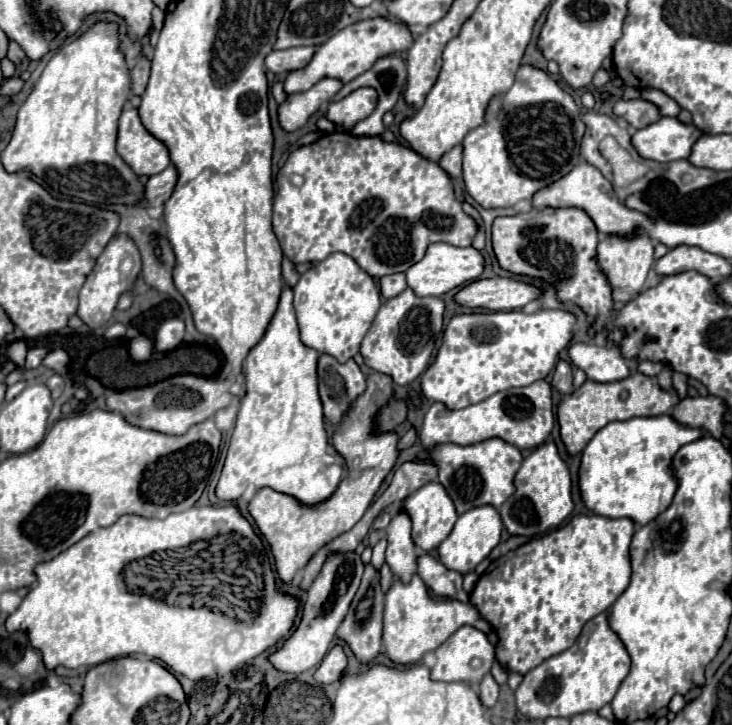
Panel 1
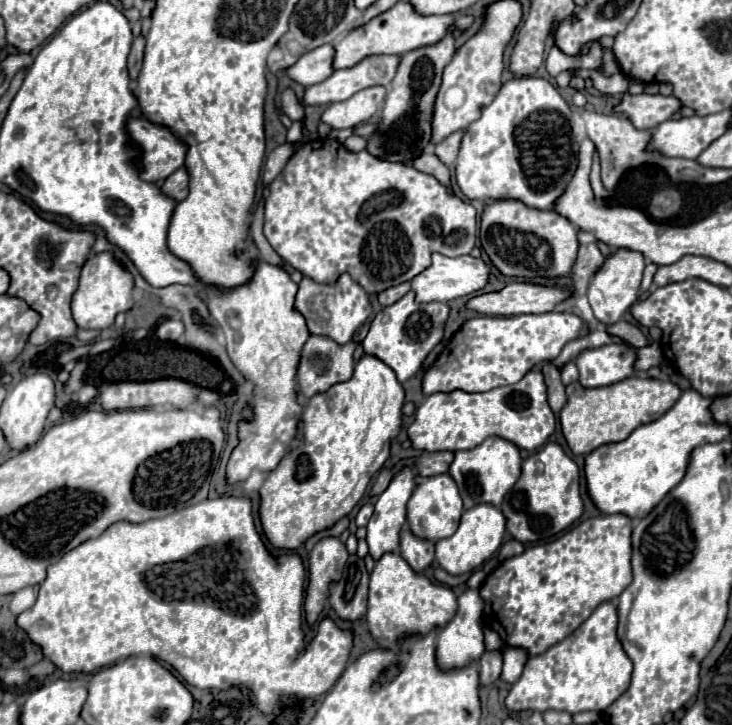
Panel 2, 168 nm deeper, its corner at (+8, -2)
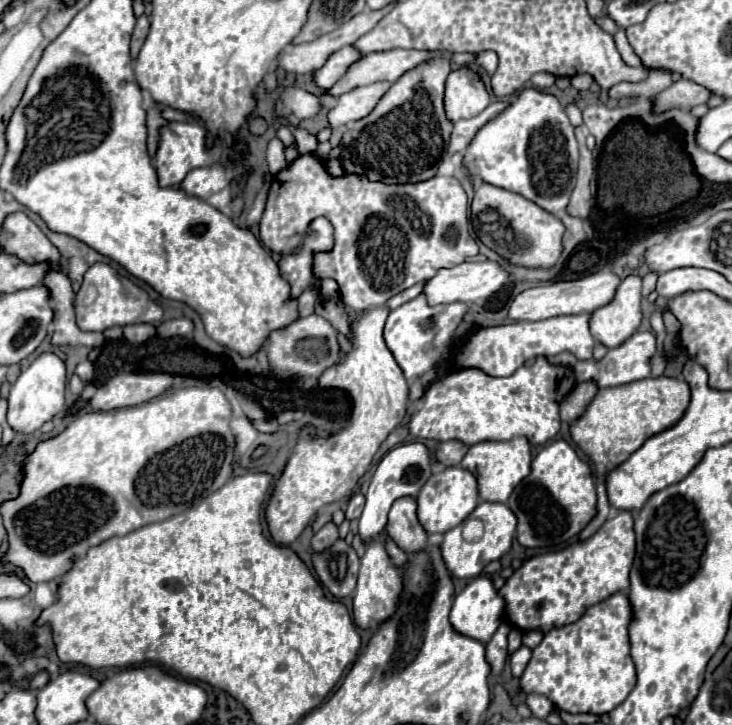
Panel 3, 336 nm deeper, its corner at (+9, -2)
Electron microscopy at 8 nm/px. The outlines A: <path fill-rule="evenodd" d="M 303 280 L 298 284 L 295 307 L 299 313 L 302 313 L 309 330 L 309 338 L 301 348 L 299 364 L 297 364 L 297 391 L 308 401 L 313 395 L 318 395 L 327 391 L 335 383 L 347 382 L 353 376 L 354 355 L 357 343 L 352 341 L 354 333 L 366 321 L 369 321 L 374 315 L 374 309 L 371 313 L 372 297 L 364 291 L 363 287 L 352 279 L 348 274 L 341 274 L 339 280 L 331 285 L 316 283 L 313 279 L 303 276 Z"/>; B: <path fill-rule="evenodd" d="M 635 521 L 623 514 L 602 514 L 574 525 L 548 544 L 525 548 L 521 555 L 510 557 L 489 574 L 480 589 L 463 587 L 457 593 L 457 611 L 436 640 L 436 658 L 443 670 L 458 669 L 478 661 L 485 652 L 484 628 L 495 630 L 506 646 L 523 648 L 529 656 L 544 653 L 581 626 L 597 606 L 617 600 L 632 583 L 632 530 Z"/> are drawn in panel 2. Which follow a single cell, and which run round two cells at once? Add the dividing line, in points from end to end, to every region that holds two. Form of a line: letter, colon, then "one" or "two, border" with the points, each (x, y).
A: two, border (310, 334), (330, 336), (340, 343), (351, 340)
B: two, border (480, 589), (479, 594), (483, 602), (481, 621), (485, 626)

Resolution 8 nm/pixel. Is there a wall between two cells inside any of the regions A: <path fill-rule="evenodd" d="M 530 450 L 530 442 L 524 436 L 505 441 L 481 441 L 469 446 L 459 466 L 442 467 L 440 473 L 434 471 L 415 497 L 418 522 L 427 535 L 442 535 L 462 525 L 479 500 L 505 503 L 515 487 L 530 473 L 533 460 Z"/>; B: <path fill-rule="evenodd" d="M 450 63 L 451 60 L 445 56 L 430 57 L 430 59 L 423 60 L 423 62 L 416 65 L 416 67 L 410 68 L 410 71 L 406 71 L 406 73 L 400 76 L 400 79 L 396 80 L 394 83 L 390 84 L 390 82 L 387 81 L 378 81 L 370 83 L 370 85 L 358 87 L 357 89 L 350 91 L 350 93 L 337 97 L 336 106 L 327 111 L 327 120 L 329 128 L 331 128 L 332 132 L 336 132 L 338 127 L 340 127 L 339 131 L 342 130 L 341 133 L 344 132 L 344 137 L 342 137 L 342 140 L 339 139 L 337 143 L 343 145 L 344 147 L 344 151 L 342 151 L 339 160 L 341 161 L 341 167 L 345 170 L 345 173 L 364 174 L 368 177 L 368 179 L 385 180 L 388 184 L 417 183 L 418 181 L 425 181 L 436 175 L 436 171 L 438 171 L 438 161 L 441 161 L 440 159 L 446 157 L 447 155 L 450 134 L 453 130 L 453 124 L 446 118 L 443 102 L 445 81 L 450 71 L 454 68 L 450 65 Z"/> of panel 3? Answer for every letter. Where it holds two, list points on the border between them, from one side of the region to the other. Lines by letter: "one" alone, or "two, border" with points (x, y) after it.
A: two, border (459, 466), (465, 468), (475, 479), (479, 499)
B: two, border (391, 84), (366, 116), (350, 121), (341, 129)

